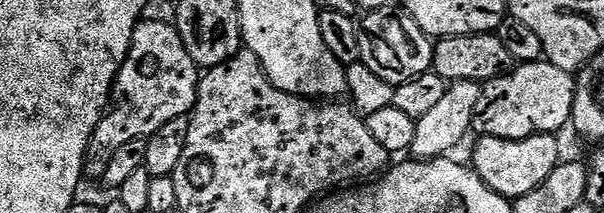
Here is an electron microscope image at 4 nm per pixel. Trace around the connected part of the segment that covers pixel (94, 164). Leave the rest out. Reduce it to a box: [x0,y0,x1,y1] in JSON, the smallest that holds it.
[85,19,199,180]

